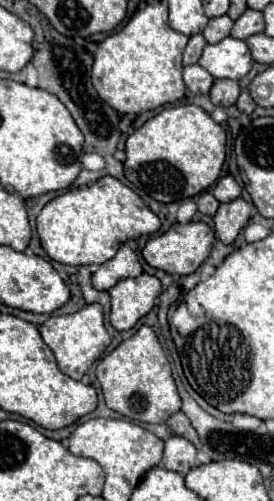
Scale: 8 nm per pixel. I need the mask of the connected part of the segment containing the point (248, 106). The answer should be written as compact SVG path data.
M243 90L243 92L239 94L235 106L237 106L241 112L245 112L245 114L251 114L251 112L255 110L255 102L253 102L253 98L251 98L251 94L249 94L247 90Z

